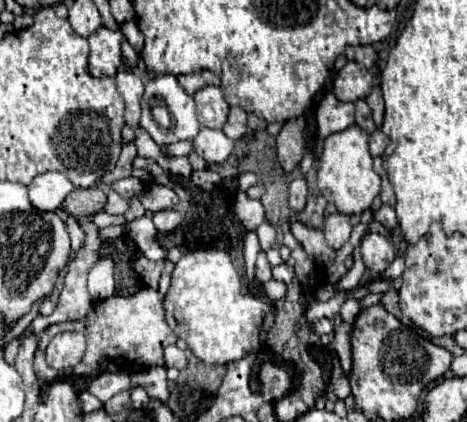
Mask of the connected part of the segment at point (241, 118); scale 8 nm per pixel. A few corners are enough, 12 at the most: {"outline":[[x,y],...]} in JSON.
{"outline":[[233,106],[223,132],[239,140],[247,132],[247,112]]}

